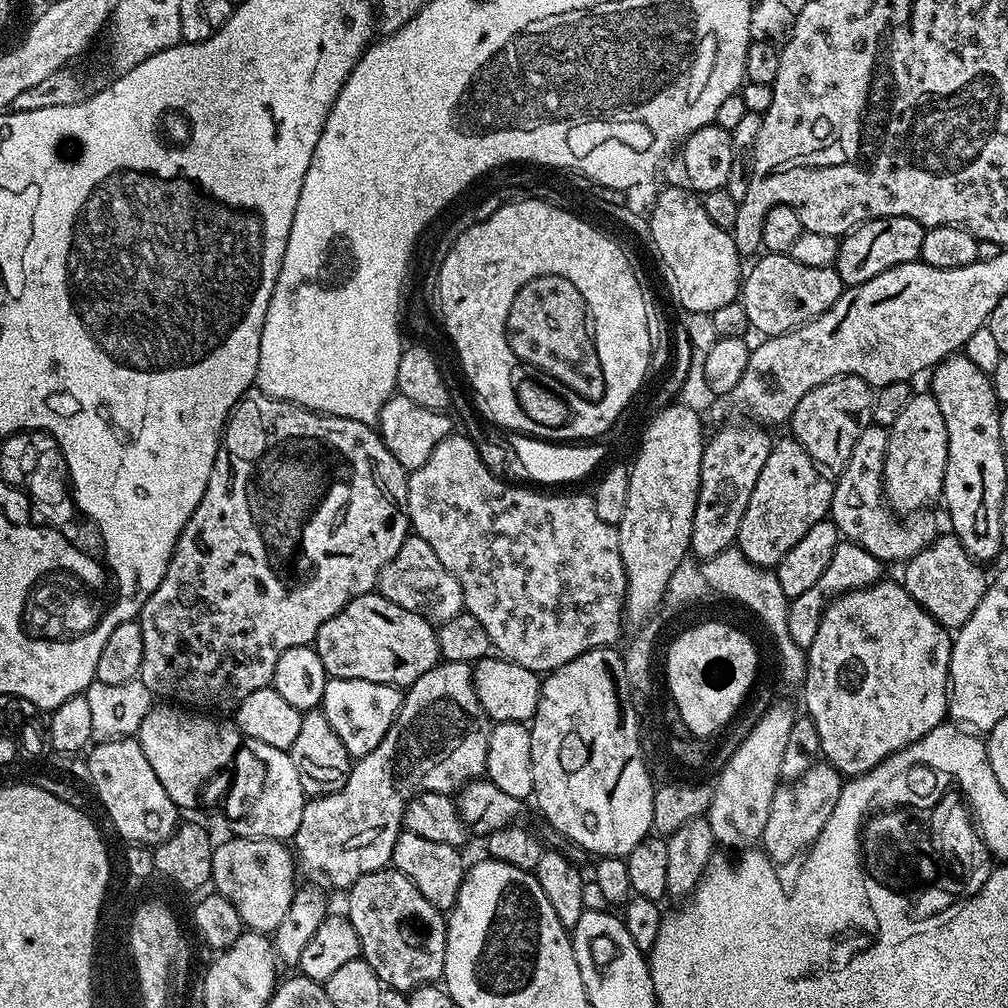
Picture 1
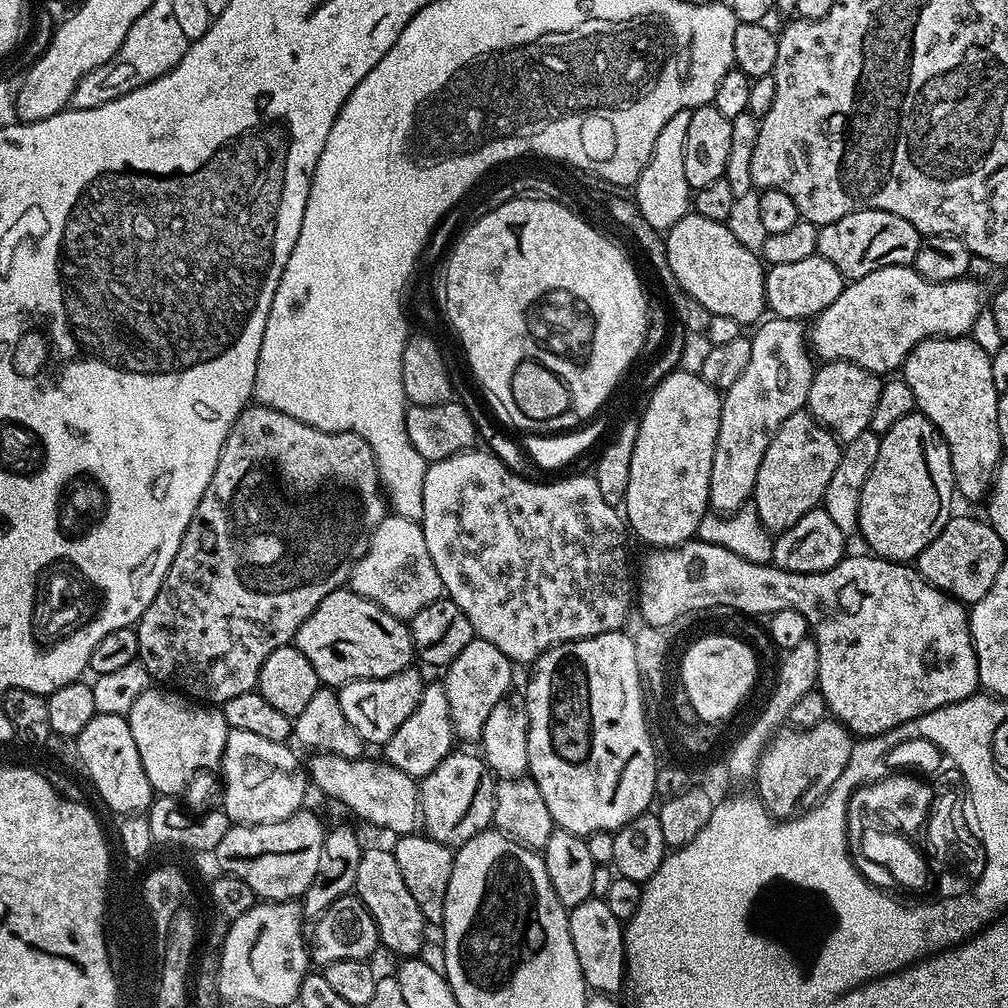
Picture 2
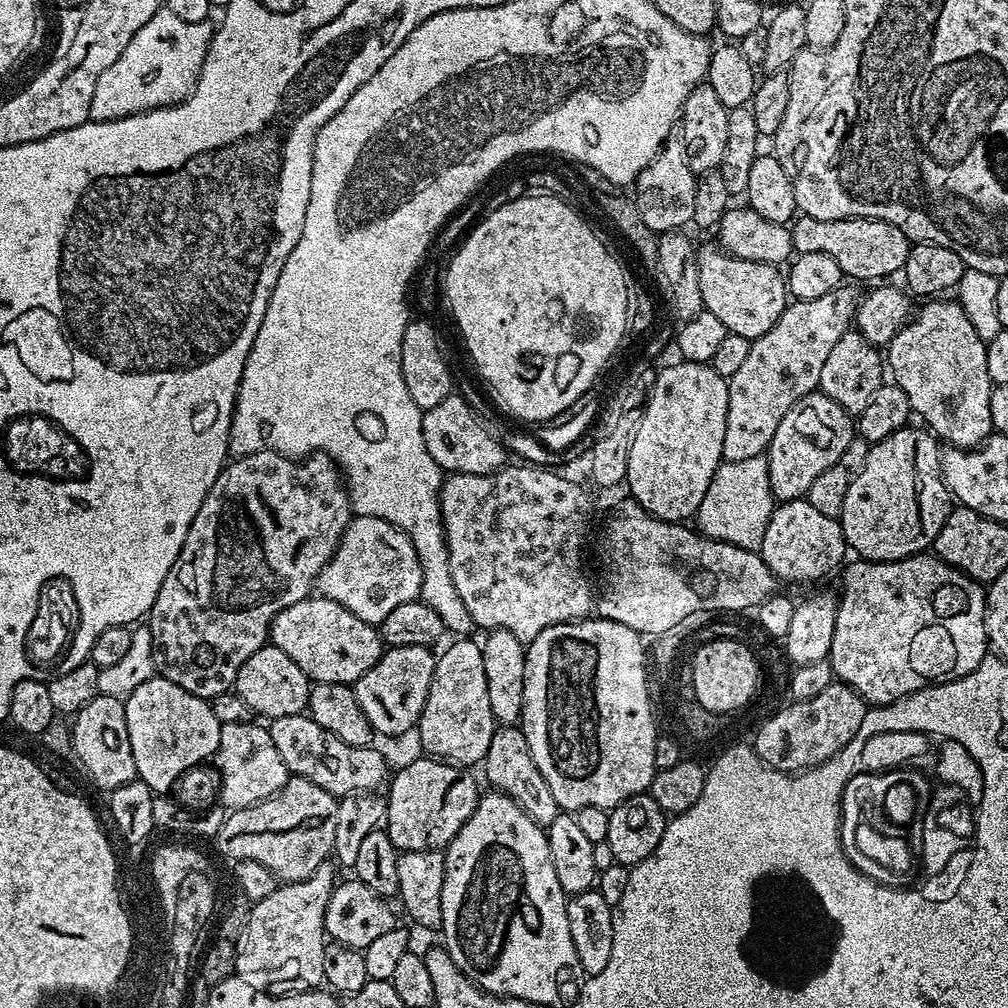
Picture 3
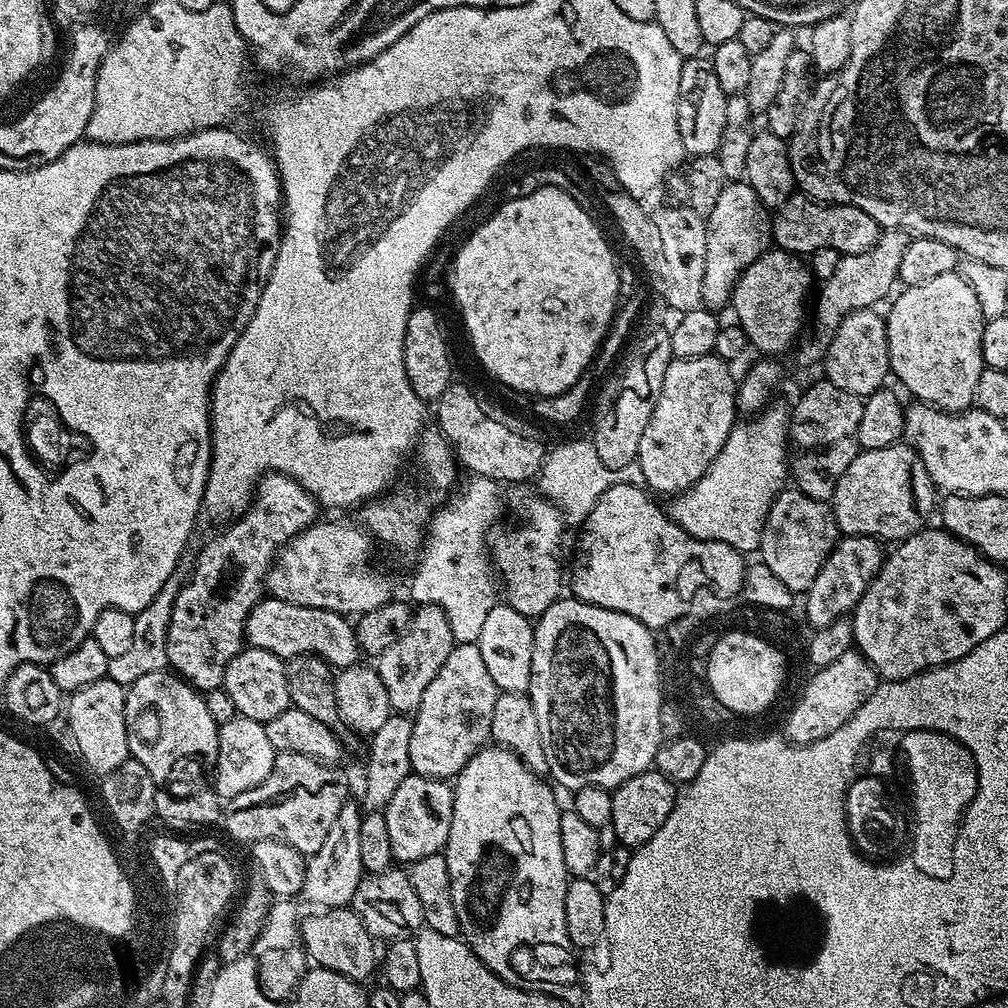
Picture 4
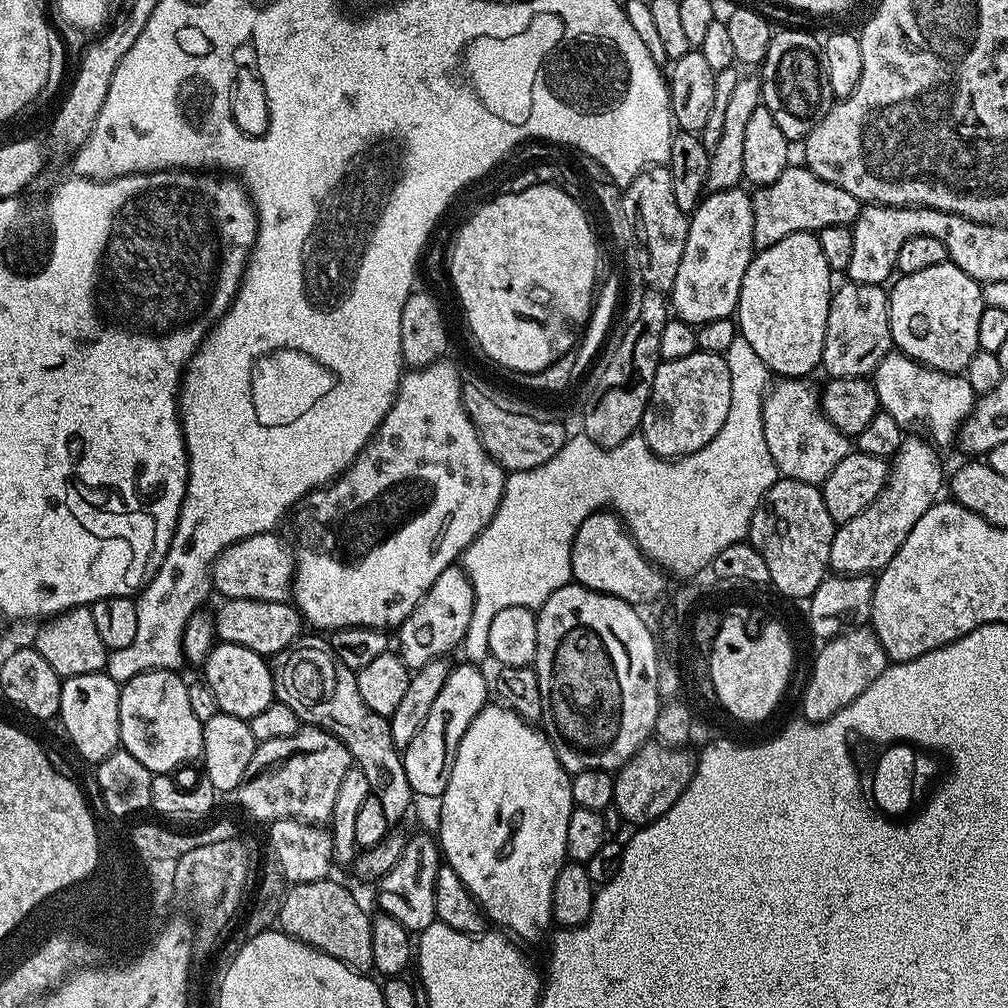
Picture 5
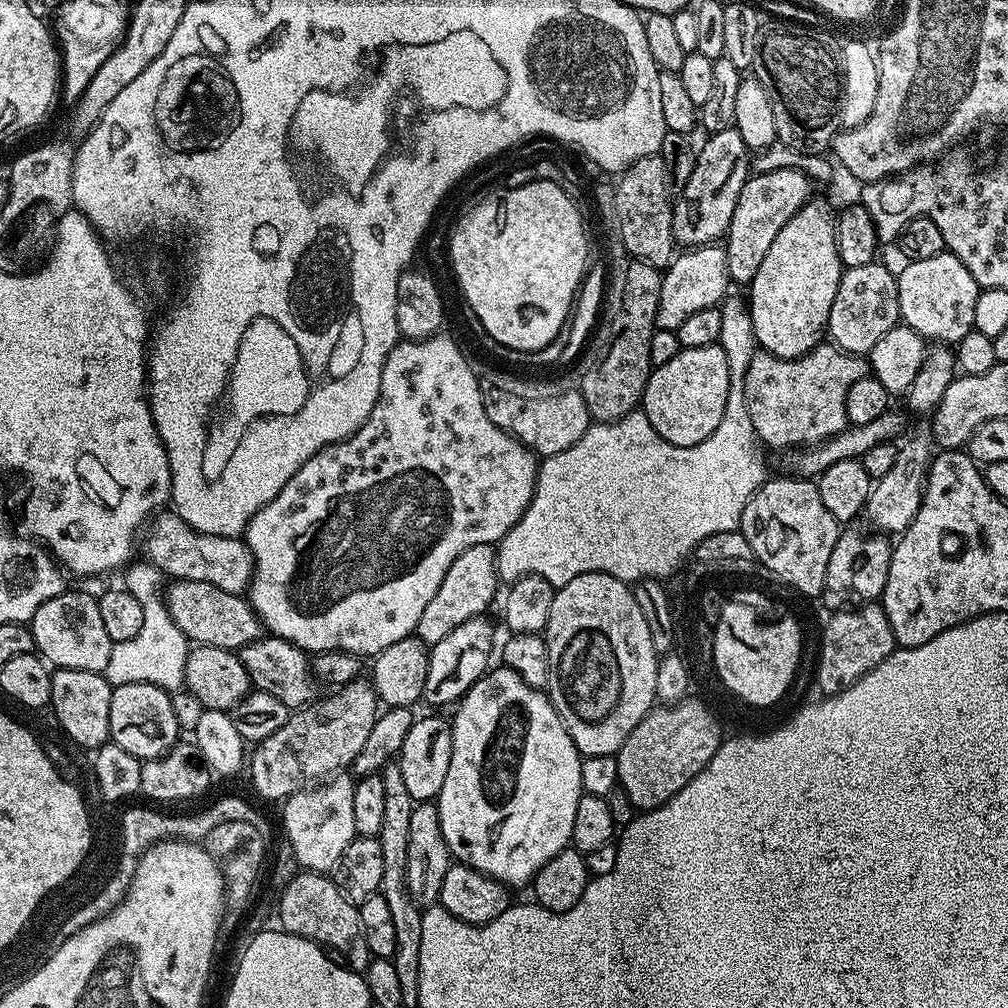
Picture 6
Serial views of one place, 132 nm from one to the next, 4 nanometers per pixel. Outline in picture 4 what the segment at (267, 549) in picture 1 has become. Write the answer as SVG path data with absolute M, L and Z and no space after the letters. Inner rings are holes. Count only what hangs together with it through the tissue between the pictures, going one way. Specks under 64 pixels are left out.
M265 472L256 481L252 499L247 508L239 513L231 522L225 523L217 536L212 536L200 548L196 561L192 564L192 573L180 585L176 601L170 614L170 626L166 634L166 654L168 668L181 680L191 684L197 692L203 694L221 687L226 674L226 666L230 658L234 658L245 647L244 627L250 610L266 592L265 580L268 568L276 558L276 553L293 540L300 532L304 532L312 524L317 523L318 505L296 480L289 479L281 472Z

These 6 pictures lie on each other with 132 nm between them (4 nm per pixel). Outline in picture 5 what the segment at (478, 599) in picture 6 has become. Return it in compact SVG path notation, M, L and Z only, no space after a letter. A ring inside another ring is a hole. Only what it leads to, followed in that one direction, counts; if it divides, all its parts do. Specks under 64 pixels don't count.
M453 566L442 570L438 578L434 578L434 586L426 590L426 594L416 605L414 610L400 623L398 635L400 635L400 648L398 655L409 670L415 670L426 666L426 662L447 657L461 647L464 643L464 635L470 626L472 611L476 608L476 595L472 590L472 584L463 567Z

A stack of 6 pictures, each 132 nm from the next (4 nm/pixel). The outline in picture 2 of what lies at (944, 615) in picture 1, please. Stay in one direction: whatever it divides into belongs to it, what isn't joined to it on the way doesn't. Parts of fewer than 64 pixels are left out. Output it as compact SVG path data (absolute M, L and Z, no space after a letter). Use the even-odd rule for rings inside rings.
M956 514L948 519L946 526L942 526L938 538L934 538L934 542L918 553L914 567L923 580L947 592L949 596L955 596L961 604L971 606L982 599L990 586L994 586L998 570L1002 570L1006 562L1004 548L1005 540L994 531L987 519L975 520L972 516Z

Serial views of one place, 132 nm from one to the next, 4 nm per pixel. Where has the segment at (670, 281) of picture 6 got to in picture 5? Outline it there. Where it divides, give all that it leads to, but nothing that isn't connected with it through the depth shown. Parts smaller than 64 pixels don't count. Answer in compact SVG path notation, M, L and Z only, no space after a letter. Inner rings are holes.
M737 186L735 188L727 188L721 192L708 192L701 199L696 211L691 213L688 222L688 233L686 234L686 250L682 250L682 262L678 265L678 274L674 277L674 286L670 293L670 308L674 313L675 319L684 320L693 326L699 326L706 322L714 322L718 318L729 318L735 313L736 303L742 290L742 278L750 266L756 245L754 242L754 210L752 209L752 198L747 191L744 193L742 189L743 187Z

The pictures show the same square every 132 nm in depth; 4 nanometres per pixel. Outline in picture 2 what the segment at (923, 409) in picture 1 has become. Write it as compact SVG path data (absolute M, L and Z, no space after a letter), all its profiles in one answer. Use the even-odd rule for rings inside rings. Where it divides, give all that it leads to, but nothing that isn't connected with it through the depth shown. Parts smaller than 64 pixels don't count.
M920 411L906 414L895 426L880 436L878 458L874 458L874 466L866 478L860 491L860 505L858 506L858 536L868 543L867 551L882 557L883 560L897 562L915 561L923 548L946 526L946 522L953 515L952 496L952 463L946 442L940 437L938 429L932 426Z

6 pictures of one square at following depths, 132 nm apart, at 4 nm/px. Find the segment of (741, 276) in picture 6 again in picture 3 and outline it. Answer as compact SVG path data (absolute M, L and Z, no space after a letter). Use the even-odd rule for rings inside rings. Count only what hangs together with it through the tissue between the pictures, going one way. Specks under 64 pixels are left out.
M801 215L791 225L791 229L792 246L797 253L830 254L830 258L834 258L834 262L838 262L838 266L842 266L845 277L852 279L853 276L856 280L876 280L872 282L880 282L883 281L880 280L883 276L892 276L895 272L897 275L904 267L910 247L908 236L902 234L902 230L898 230L898 226L881 220L869 220L862 216L853 216L846 220L819 220L818 218Z

